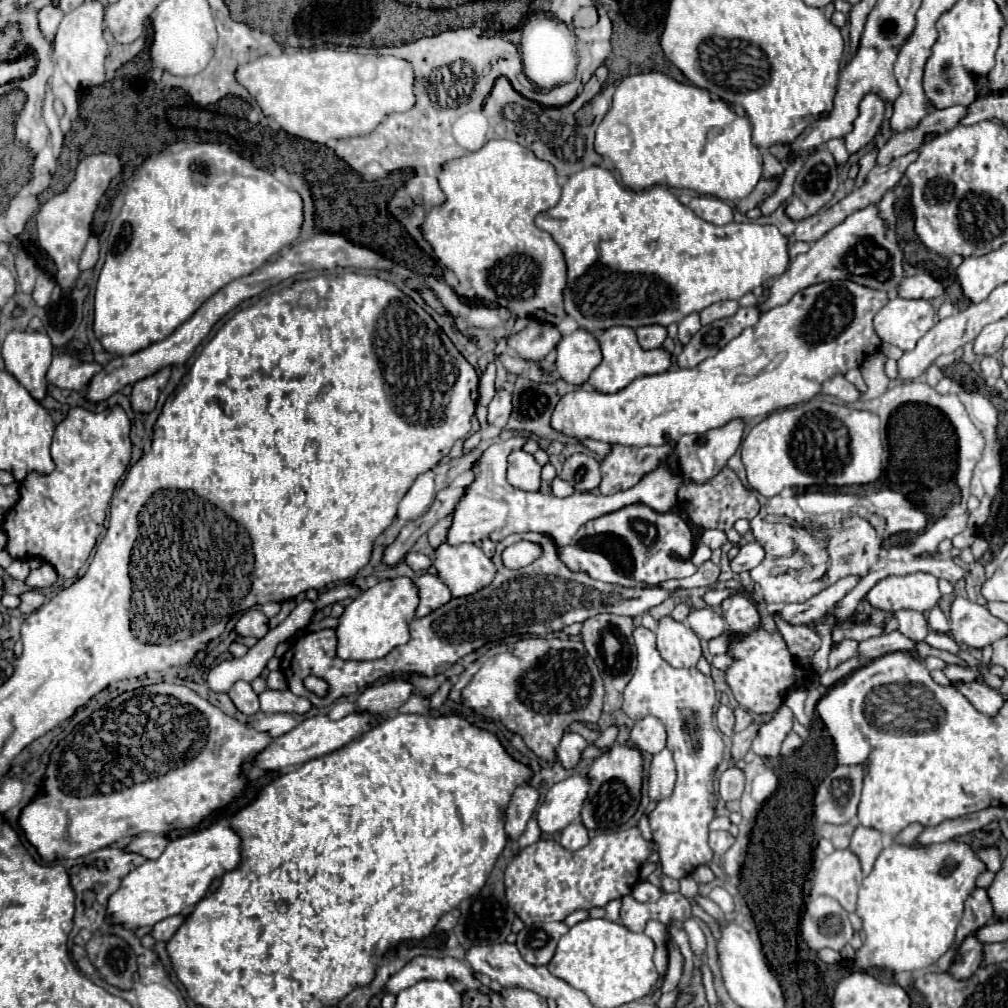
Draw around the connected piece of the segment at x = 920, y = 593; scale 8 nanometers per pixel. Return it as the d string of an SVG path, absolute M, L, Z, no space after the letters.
M909 573L901 577L885 577L881 579L869 593L867 599L873 607L883 609L885 613L897 609L913 609L913 611L929 611L941 599L939 579L929 573Z

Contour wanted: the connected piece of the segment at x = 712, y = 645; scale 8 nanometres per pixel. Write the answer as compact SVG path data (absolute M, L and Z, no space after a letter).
M721 635L721 637L715 637L709 641L709 653L711 655L719 655L719 653L727 653L727 647L729 647L729 637L727 635Z

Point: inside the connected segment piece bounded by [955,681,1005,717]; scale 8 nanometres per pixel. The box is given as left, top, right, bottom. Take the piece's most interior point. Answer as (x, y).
(988, 701)

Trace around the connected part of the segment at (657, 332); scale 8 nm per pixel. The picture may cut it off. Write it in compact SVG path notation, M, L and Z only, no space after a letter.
M647 325L647 327L637 329L635 333L637 333L639 345L643 349L659 349L667 337L665 327L661 327L661 325Z

